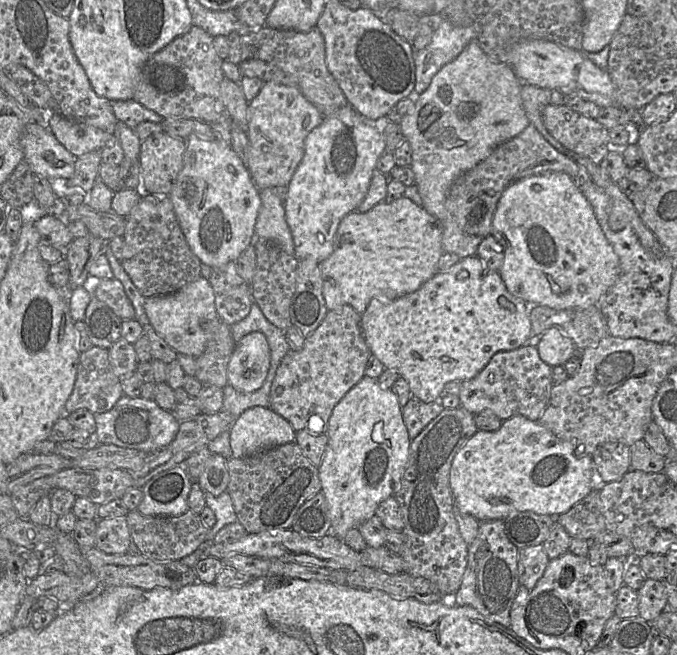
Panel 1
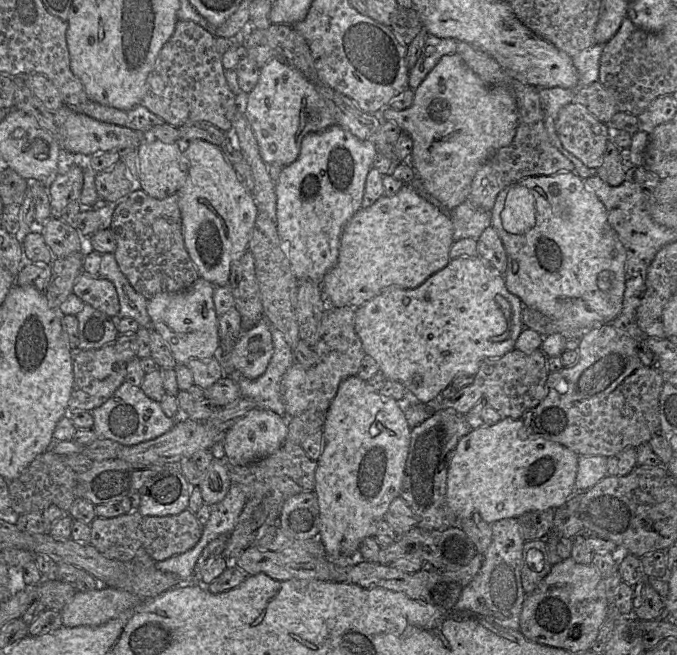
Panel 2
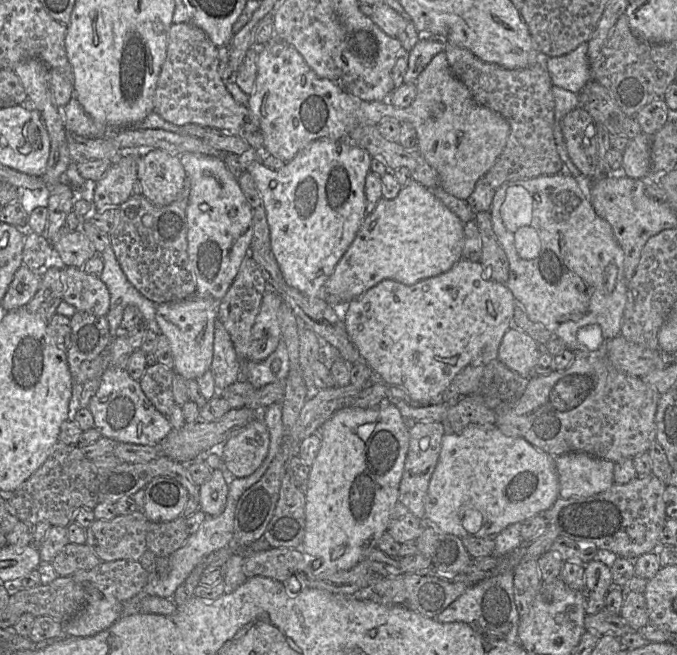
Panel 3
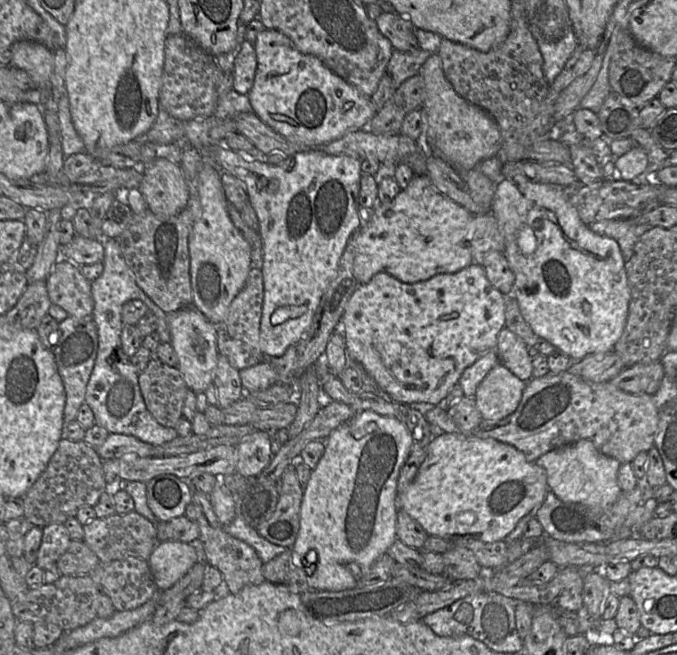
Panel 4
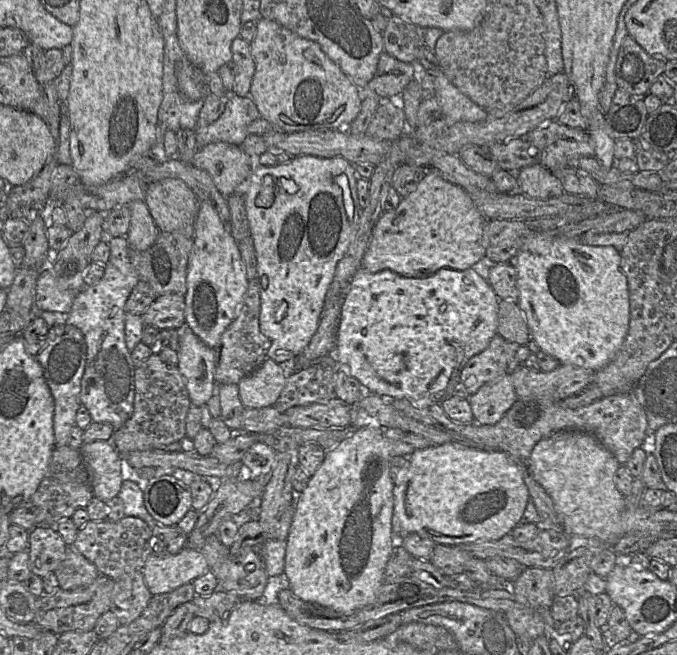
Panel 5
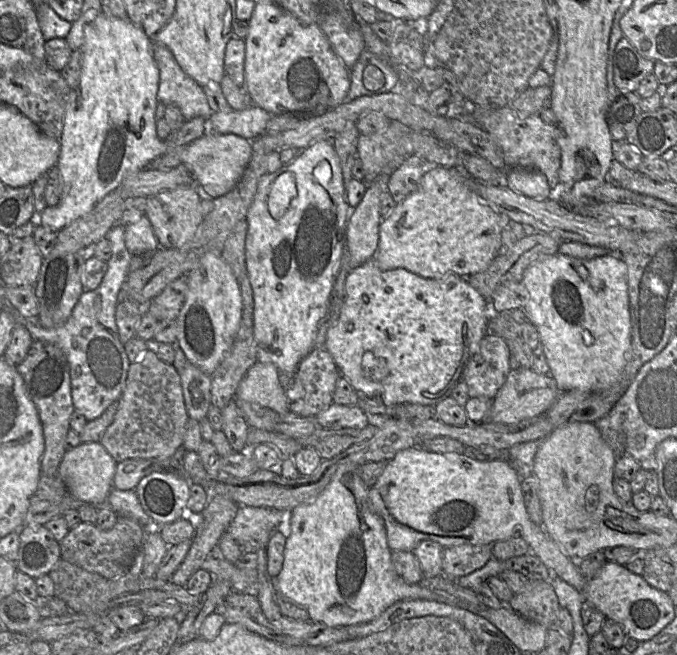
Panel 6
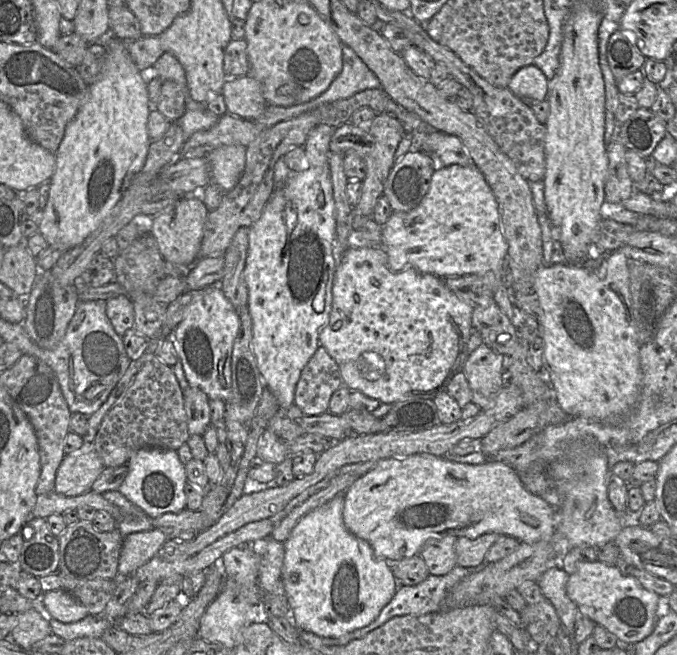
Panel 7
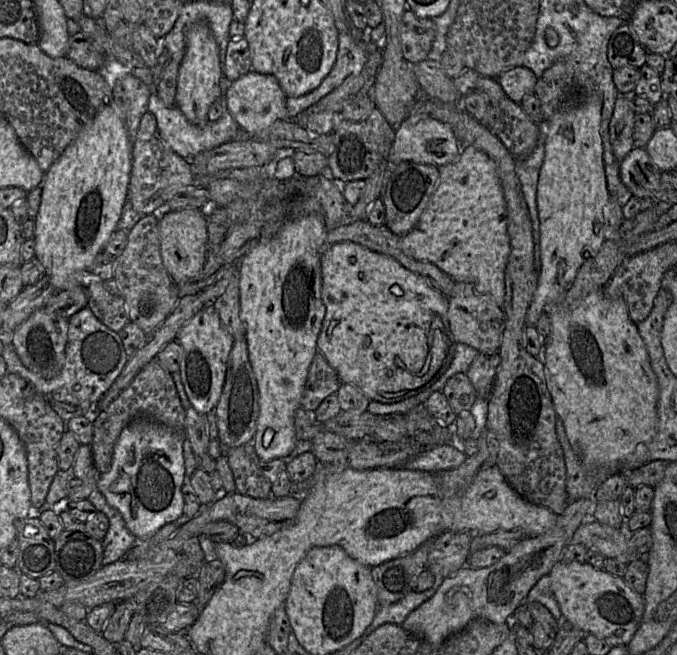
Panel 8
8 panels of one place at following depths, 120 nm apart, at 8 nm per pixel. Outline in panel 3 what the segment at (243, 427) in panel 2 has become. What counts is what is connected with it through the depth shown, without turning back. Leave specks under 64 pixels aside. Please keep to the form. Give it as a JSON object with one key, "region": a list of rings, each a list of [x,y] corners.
{"region":[[[261,419],[254,420],[222,445],[222,459],[231,476],[248,477],[266,458],[270,445],[267,426]]]}

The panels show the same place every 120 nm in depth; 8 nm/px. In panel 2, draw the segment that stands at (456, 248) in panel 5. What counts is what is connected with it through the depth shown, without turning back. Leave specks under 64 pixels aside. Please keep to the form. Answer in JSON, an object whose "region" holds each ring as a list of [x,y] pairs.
{"region":[[[410,184],[394,196],[381,196],[371,207],[357,211],[342,231],[337,263],[322,279],[327,306],[357,309],[388,287],[420,286],[449,263],[453,232],[449,214],[418,195]]]}

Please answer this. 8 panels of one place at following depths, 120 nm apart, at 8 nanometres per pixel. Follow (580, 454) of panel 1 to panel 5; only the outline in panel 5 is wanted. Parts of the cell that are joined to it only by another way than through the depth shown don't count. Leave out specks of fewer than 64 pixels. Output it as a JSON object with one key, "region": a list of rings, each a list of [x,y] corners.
{"region":[[[453,443],[413,451],[408,466],[396,475],[393,496],[395,540],[415,532],[442,545],[502,538],[517,525],[530,497],[520,469],[505,452]]]}

